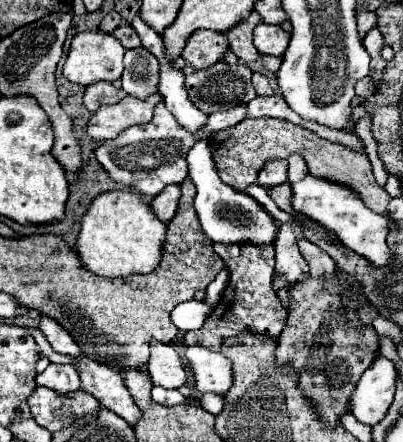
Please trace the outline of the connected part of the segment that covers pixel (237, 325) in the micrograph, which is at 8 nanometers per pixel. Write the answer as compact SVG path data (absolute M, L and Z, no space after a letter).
M214 244L214 252L218 252L218 256L224 260L224 264L230 272L230 282L240 282L242 290L238 286L230 284L224 290L222 300L218 302L218 306L210 314L210 318L214 318L214 322L210 322L210 318L208 318L206 324L198 332L186 332L182 338L182 344L184 346L202 346L212 352L218 352L222 342L234 334L252 332L252 334L278 338L284 324L286 324L288 314L272 288L274 246L254 248L252 244L230 244L230 246Z

